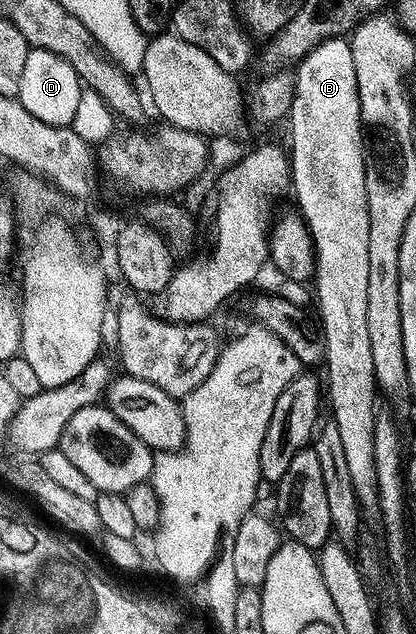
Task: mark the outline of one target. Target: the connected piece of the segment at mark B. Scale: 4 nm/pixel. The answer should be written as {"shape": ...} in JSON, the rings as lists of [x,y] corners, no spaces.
{"shape":[[[348,39],[324,40],[321,44],[316,44],[296,65],[295,77],[294,98],[287,117],[290,144],[287,155],[291,169],[291,192],[292,195],[297,195],[296,207],[313,236],[317,308],[321,311],[319,324],[325,338],[323,380],[327,385],[327,406],[333,410],[331,420],[339,428],[351,482],[362,513],[366,517],[376,517],[380,513],[374,458],[379,389],[375,378],[375,362],[371,359],[371,341],[367,334],[369,211],[365,177],[365,142],[361,127],[359,90],[355,78],[355,58],[351,58]]]}

